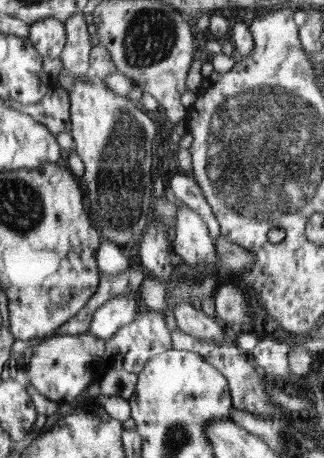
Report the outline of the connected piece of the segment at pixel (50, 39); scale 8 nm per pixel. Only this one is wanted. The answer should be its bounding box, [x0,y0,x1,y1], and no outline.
[29,19,67,60]

